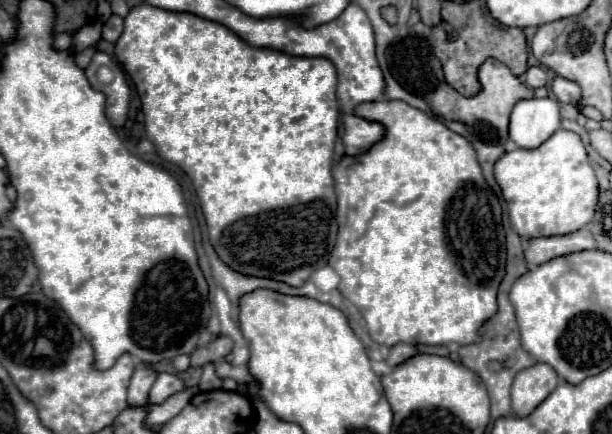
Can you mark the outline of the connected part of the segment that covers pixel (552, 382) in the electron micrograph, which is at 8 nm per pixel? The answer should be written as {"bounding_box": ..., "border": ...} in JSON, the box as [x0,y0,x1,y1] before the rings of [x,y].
{"bounding_box":[512,363,558,417],"border":[[[536,363],[516,373],[512,385],[512,411],[520,417],[532,413],[558,385],[558,373],[544,363]]]}

